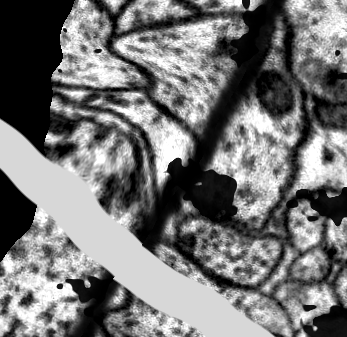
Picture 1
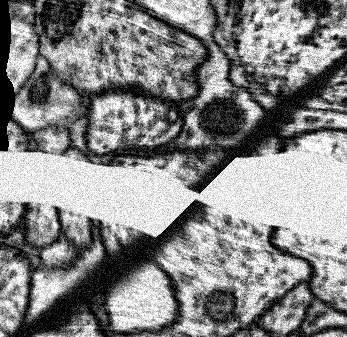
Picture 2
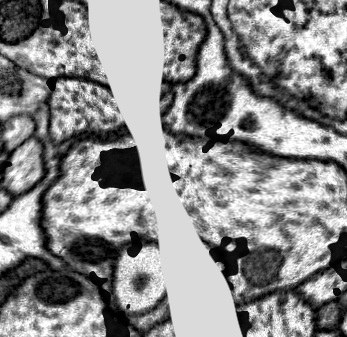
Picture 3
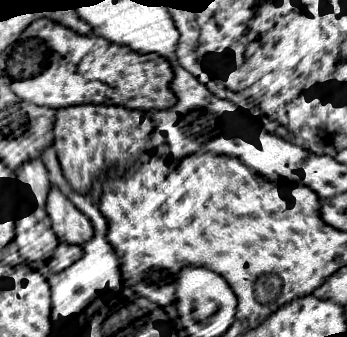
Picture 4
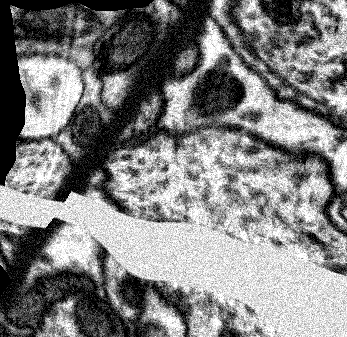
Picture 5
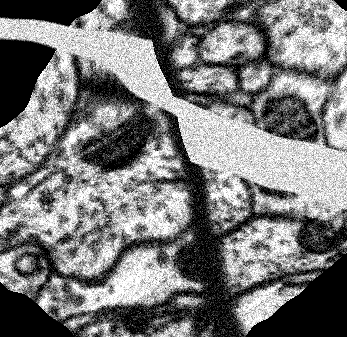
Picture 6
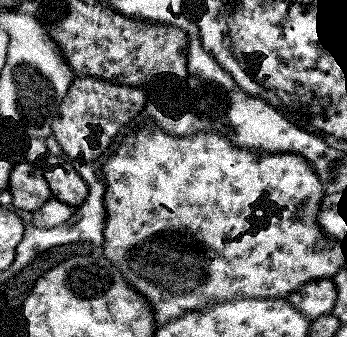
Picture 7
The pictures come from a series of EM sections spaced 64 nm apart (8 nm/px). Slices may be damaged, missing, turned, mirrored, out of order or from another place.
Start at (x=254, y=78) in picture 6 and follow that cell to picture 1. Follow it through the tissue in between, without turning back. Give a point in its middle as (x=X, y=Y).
(x=313, y=265)

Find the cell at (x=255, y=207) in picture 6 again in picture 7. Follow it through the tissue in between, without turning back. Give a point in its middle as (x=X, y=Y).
(x=36, y=74)

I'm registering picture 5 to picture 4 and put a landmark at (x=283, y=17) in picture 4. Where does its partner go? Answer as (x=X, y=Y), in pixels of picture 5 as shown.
(x=315, y=19)

